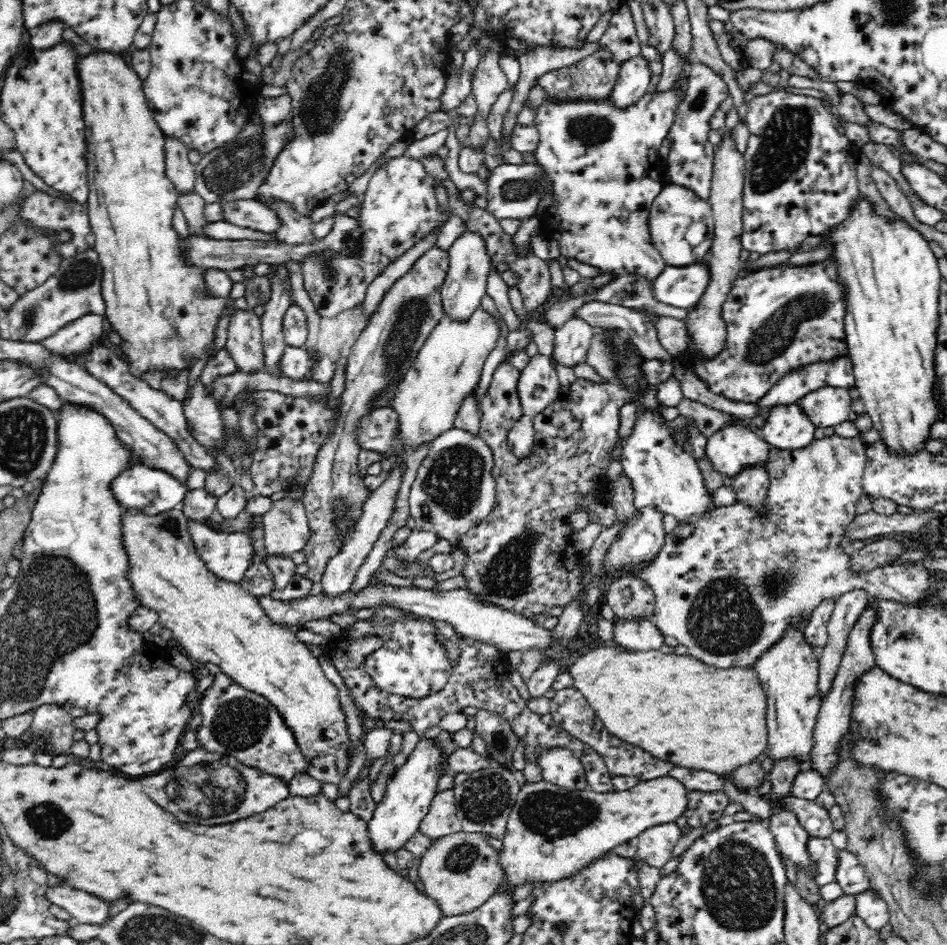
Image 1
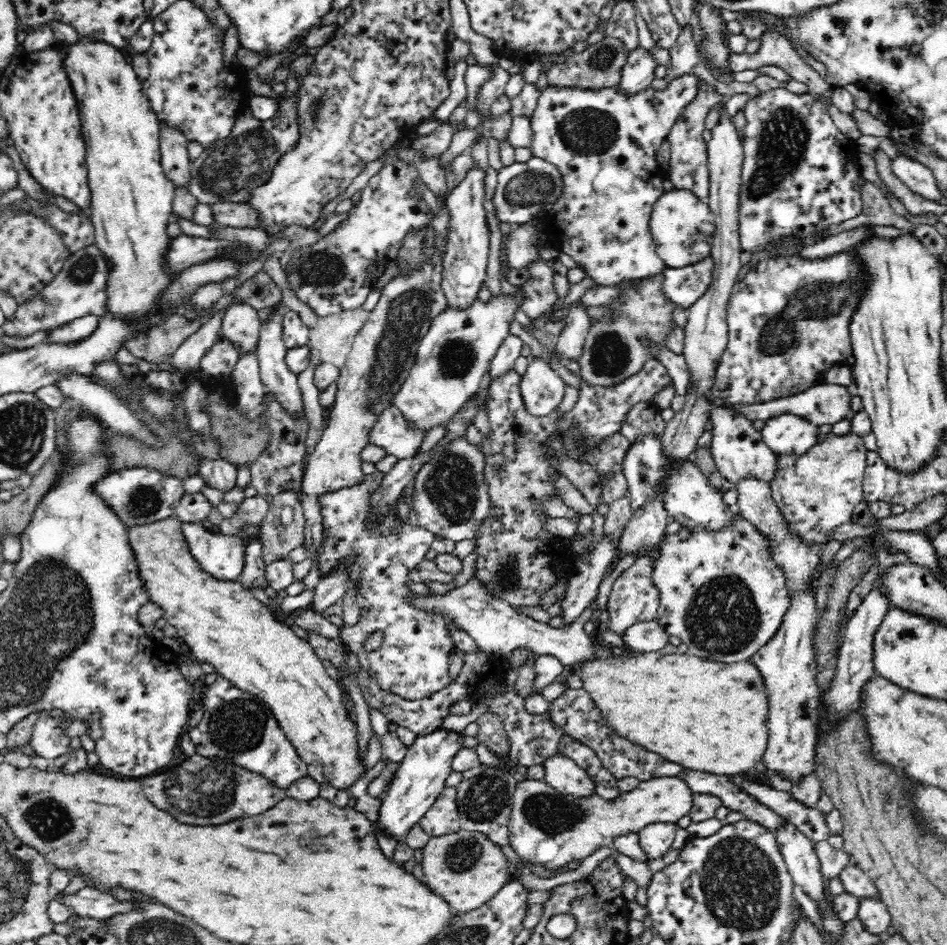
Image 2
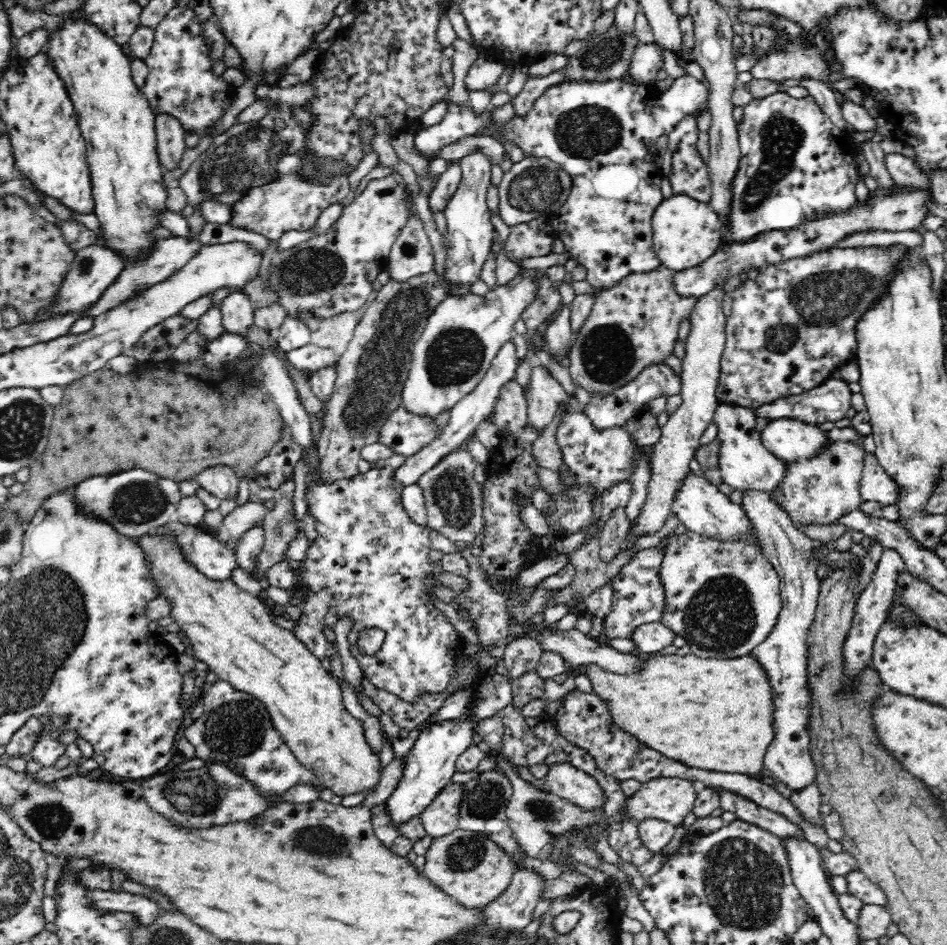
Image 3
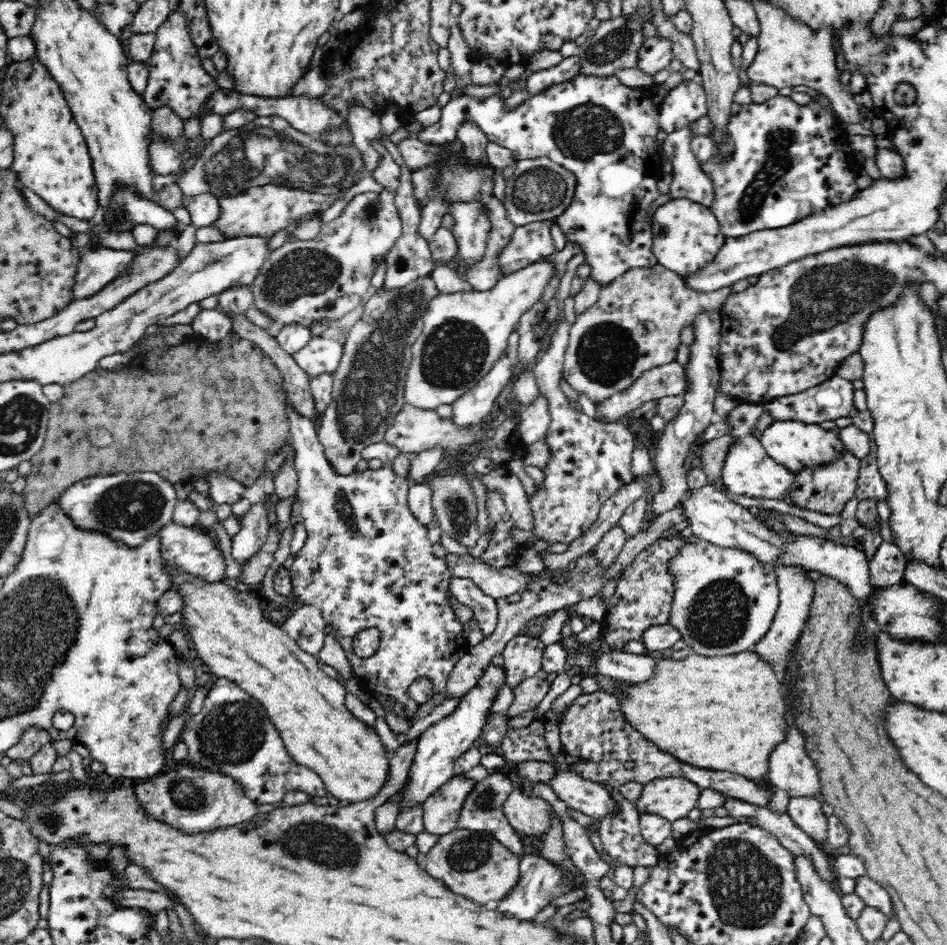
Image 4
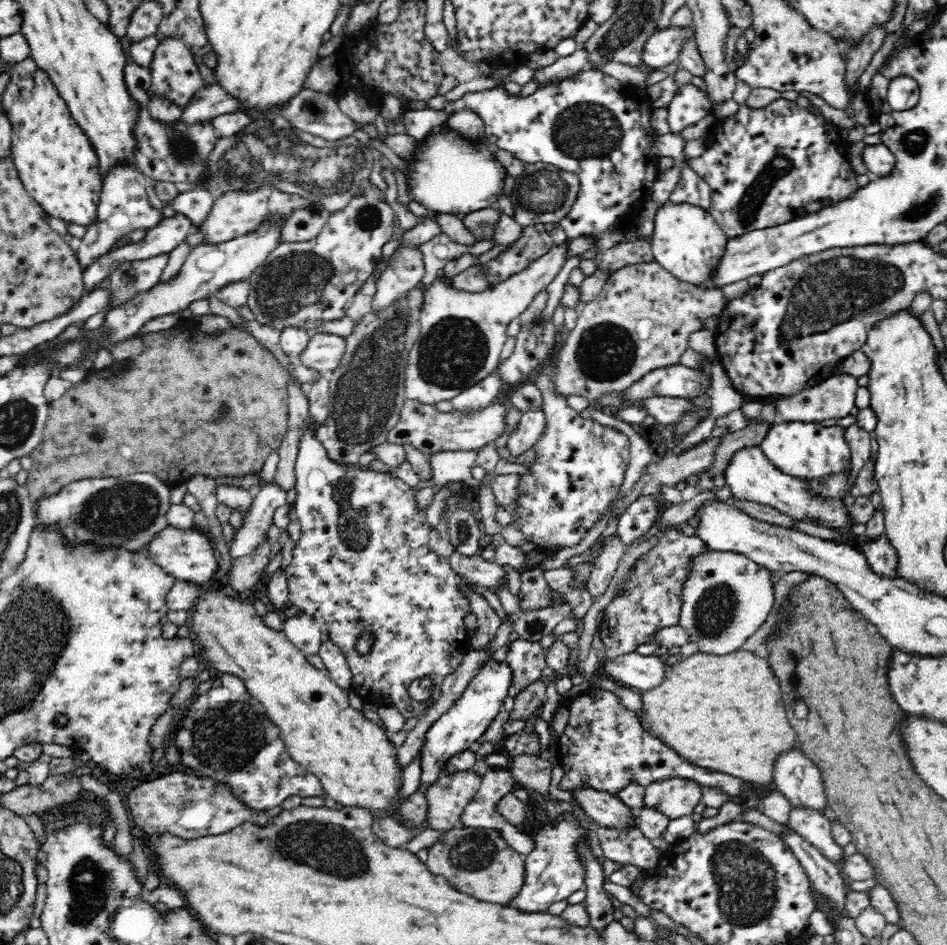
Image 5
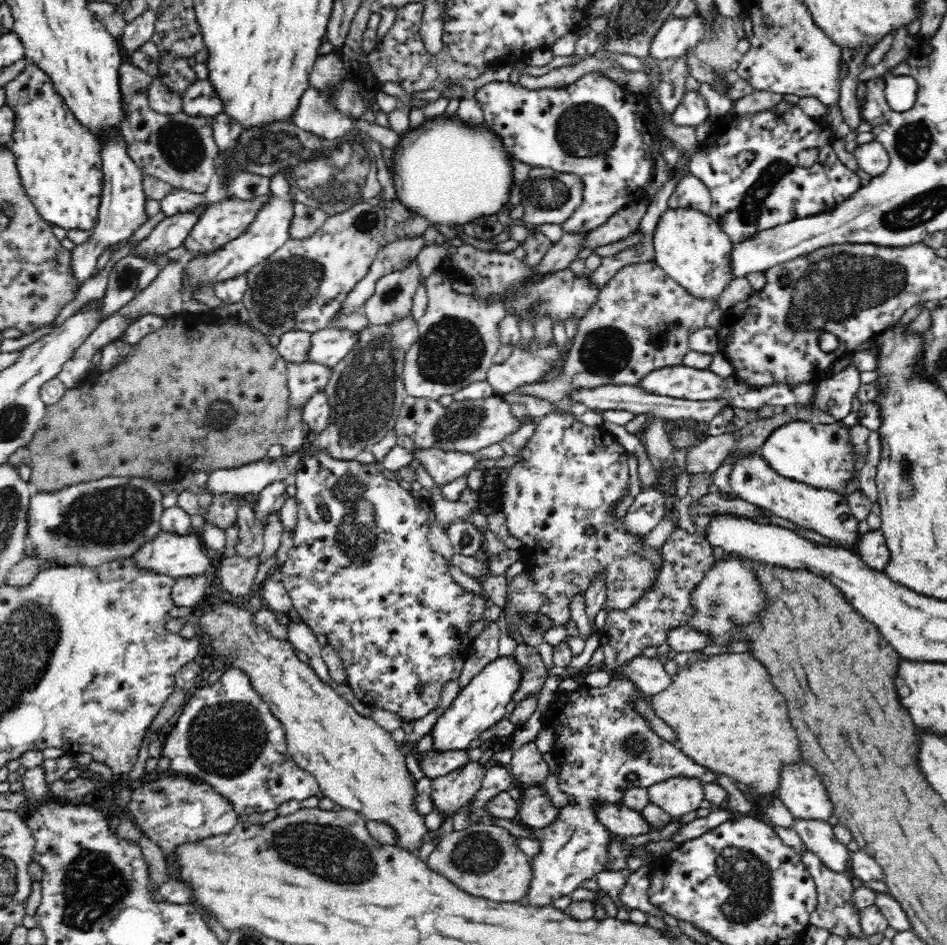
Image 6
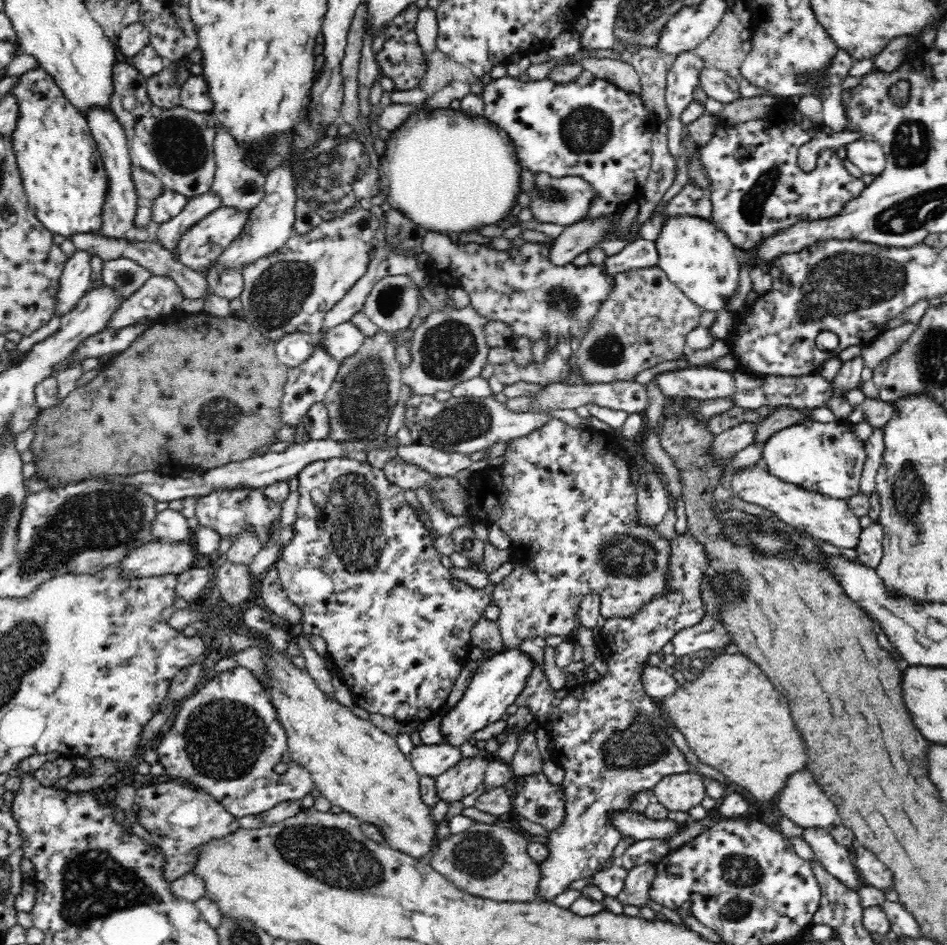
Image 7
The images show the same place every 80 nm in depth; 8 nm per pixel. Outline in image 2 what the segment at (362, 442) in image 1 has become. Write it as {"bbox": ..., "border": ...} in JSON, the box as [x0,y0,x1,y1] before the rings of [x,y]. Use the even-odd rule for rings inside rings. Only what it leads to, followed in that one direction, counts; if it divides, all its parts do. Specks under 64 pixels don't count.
{"bbox":[367,404,424,459],"border":[[[392,404],[376,415],[367,439],[368,445],[382,448],[386,454],[403,459],[418,453],[424,434],[411,430],[402,413]]]}

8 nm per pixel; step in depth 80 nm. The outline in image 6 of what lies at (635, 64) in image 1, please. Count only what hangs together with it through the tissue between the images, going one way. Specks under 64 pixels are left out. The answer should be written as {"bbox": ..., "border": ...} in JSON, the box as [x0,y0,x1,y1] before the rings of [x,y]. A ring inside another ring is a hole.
{"bbox":[647,14,704,62],"border":[[[697,14],[686,21],[669,18],[649,42],[647,56],[655,62],[678,59],[704,38],[704,21]]]}

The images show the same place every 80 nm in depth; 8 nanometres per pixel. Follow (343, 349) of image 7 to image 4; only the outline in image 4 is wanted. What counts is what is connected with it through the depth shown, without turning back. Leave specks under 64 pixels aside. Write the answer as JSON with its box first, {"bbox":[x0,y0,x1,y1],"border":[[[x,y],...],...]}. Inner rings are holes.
{"bbox":[291,337,343,377],"border":[[[312,337],[306,346],[291,356],[302,371],[315,377],[324,372],[333,374],[340,365],[342,354],[343,345],[338,341]]]}

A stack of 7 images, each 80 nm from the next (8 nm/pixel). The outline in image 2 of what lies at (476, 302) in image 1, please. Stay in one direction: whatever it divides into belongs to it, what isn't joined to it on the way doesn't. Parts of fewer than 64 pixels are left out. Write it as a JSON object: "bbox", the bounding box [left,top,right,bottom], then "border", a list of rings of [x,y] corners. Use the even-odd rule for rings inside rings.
{"bbox":[441,168,491,310],"border":[[[472,168],[461,182],[456,182],[447,196],[451,226],[447,232],[448,248],[443,255],[444,271],[441,283],[442,293],[448,301],[447,308],[466,310],[479,300],[478,292],[482,290],[484,278],[487,276],[491,240],[486,222],[486,210],[483,207],[485,195],[483,172]]]}

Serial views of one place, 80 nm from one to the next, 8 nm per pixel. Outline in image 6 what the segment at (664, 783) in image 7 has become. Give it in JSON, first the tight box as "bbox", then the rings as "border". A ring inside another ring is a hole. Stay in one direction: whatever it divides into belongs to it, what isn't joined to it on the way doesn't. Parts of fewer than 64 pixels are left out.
{"bbox":[647,778,703,818],"border":[[[670,778],[647,787],[649,804],[661,808],[672,818],[680,818],[700,808],[703,784],[696,778]]]}

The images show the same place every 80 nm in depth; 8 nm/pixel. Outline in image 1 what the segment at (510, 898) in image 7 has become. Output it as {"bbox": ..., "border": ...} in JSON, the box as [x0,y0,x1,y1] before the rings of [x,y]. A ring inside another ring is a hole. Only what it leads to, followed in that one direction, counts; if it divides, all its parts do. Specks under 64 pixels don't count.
{"bbox":[418,831,503,917],"border":[[[460,831],[434,840],[431,848],[421,856],[418,866],[423,894],[435,902],[444,917],[460,916],[480,908],[502,884],[503,870],[497,864],[497,854],[480,832]]]}

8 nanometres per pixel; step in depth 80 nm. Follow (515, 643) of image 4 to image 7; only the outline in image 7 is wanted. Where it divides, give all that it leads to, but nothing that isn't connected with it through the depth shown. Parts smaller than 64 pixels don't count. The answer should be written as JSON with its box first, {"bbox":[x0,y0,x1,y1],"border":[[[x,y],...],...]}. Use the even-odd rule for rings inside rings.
{"bbox":[515,532,712,902],"border":[[[688,532],[676,534],[672,540],[668,540],[667,545],[669,559],[665,572],[665,578],[668,578],[665,589],[645,602],[629,617],[614,615],[605,619],[604,626],[596,630],[598,652],[606,661],[607,674],[601,676],[595,684],[584,684],[570,690],[565,687],[553,689],[546,673],[542,672],[540,661],[532,658],[530,674],[522,692],[516,698],[515,704],[518,707],[531,706],[537,727],[547,731],[550,737],[550,758],[564,771],[564,780],[560,786],[564,794],[565,811],[560,826],[548,831],[546,836],[548,854],[537,864],[539,879],[535,896],[538,902],[553,902],[556,896],[570,890],[570,886],[576,880],[582,878],[592,880],[596,872],[606,869],[604,862],[612,856],[615,847],[624,838],[609,824],[607,814],[610,811],[628,809],[633,794],[651,789],[665,777],[698,772],[698,768],[686,762],[686,756],[670,740],[667,734],[670,724],[660,712],[656,700],[643,689],[640,680],[640,669],[648,661],[648,656],[652,653],[661,654],[662,646],[666,646],[679,630],[698,624],[704,614],[700,586],[704,576],[712,573],[706,546]]]}

